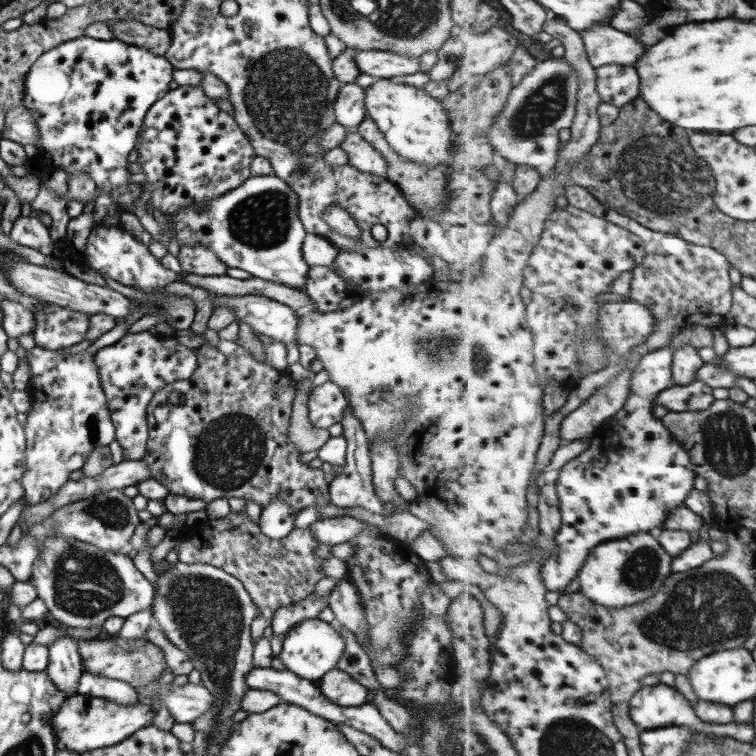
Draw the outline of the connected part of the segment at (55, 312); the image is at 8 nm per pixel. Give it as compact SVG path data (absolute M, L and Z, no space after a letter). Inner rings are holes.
M45 303L45 308L34 312L36 326L33 332L40 348L60 351L85 340L91 315L65 306Z

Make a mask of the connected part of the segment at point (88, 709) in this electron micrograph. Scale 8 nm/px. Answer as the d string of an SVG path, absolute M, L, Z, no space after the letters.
M71 694L51 718L52 729L56 733L57 745L63 744L72 752L86 752L111 747L128 739L134 732L150 726L161 703L153 708L153 701L141 699L136 704L118 704L104 698Z

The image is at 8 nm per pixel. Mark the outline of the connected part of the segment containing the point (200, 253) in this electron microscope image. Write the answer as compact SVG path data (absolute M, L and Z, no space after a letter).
M202 244L196 246L180 245L177 256L180 261L182 272L200 276L226 275L226 266L220 257L211 249L204 249Z

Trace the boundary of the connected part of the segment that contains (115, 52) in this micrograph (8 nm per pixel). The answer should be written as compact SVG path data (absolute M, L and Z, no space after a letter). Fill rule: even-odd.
M82 36L76 40L68 40L68 42L52 48L50 51L44 52L44 55L36 59L35 63L32 63L25 78L23 106L34 115L34 121L39 132L37 142L37 146L39 146L39 165L37 169L33 169L31 172L35 175L40 174L40 176L45 176L59 168L63 168L69 175L75 172L87 172L95 180L95 185L118 204L120 212L131 210L135 200L141 198L144 190L143 186L130 181L131 173L128 171L128 154L134 150L134 147L138 143L136 138L140 132L140 127L143 126L148 110L157 100L160 100L160 97L166 96L166 93L170 90L168 84L173 80L173 71L172 64L164 56L156 56L152 52L146 51L146 49L132 47L123 42L103 42L102 40L94 40L94 38L89 38L88 36Z

